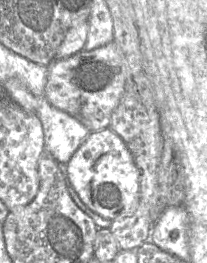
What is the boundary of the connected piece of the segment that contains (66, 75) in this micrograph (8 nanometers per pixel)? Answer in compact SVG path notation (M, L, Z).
M114 41L91 51L54 60L48 66L45 98L55 108L76 118L90 131L110 125L112 114L122 97L126 81L125 59Z

